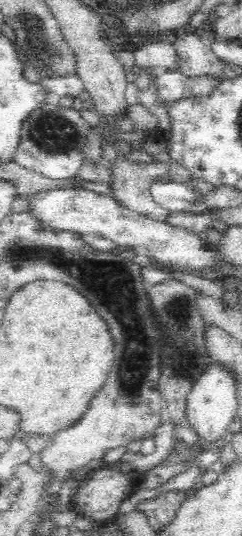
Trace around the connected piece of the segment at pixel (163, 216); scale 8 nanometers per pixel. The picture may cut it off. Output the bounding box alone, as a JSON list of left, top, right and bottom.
[110,154,172,223]

